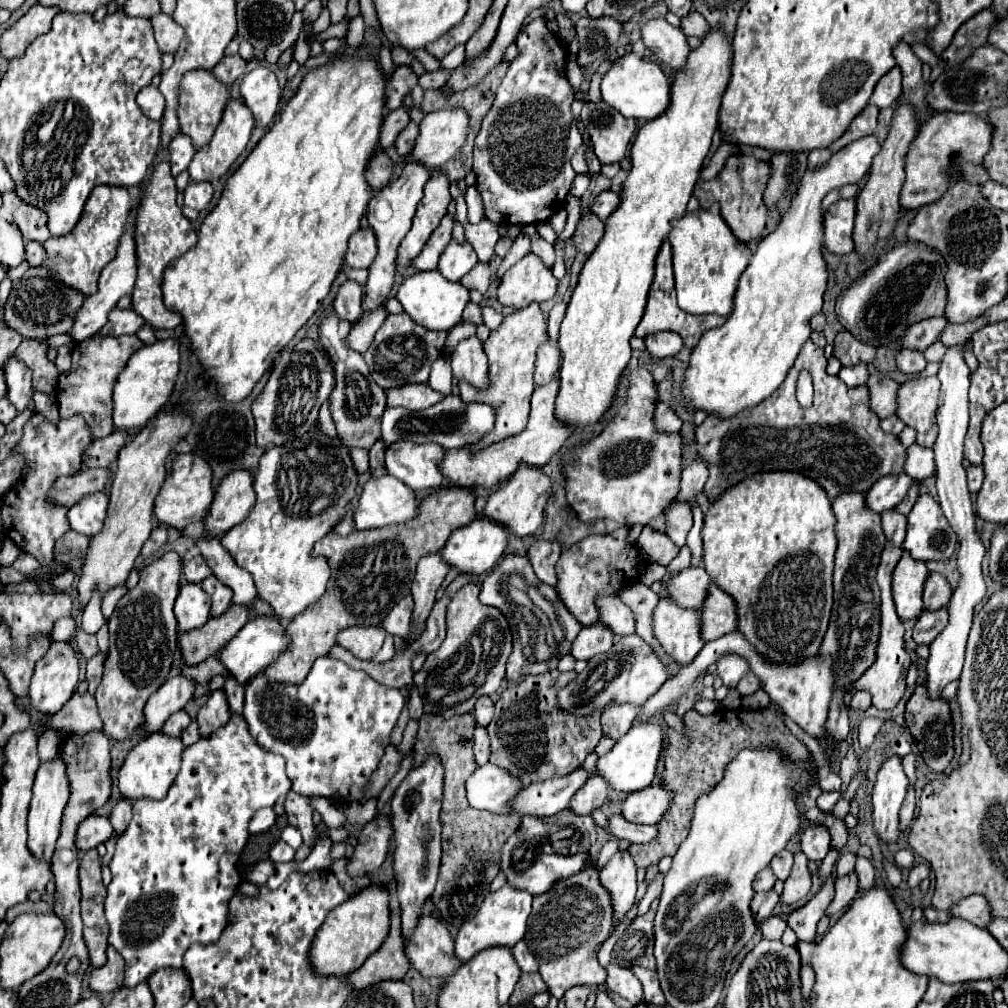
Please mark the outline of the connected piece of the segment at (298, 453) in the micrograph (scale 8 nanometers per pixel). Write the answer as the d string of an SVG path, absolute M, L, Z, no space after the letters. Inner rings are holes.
M319 429L283 447L263 453L253 481L257 503L249 517L221 537L221 545L233 561L247 569L261 597L281 619L293 619L313 605L327 587L329 565L325 559L311 559L315 541L325 537L345 515L347 503L355 497L359 475L351 463L349 449Z

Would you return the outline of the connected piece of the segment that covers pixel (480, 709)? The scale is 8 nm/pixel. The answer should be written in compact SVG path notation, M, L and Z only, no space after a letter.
M483 695L483 697L475 703L475 709L473 709L477 723L479 723L479 725L483 725L483 727L487 727L487 725L489 725L489 721L493 719L493 709L495 709L495 707L493 707L491 697Z

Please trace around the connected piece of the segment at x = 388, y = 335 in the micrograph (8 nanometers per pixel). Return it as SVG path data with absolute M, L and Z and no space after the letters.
M407 313L389 315L383 321L383 325L379 327L379 331L375 333L371 347L367 349L367 353L363 353L363 357L369 365L371 377L383 389L403 387L403 385L411 385L411 383L427 383L431 365L441 355L445 339L447 339L447 333L423 329L421 325L411 321L411 317L407 317Z

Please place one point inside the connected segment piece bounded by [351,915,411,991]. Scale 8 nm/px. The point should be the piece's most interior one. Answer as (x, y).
(389, 962)

